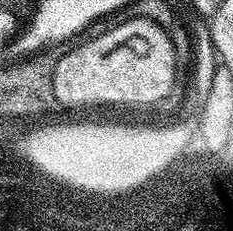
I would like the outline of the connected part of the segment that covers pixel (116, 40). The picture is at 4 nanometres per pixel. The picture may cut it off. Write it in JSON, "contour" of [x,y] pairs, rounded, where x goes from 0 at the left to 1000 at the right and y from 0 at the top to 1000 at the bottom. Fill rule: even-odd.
{"contour":[[[545,82],[489,108],[489,126],[455,126],[438,160],[279,216],[232,299],[232,411],[245,450],[279,446],[292,463],[429,463],[442,446],[571,446],[584,463],[618,463],[631,446],[700,450],[742,377],[760,372],[755,303],[747,195],[721,169],[717,130],[639,82]]]}

